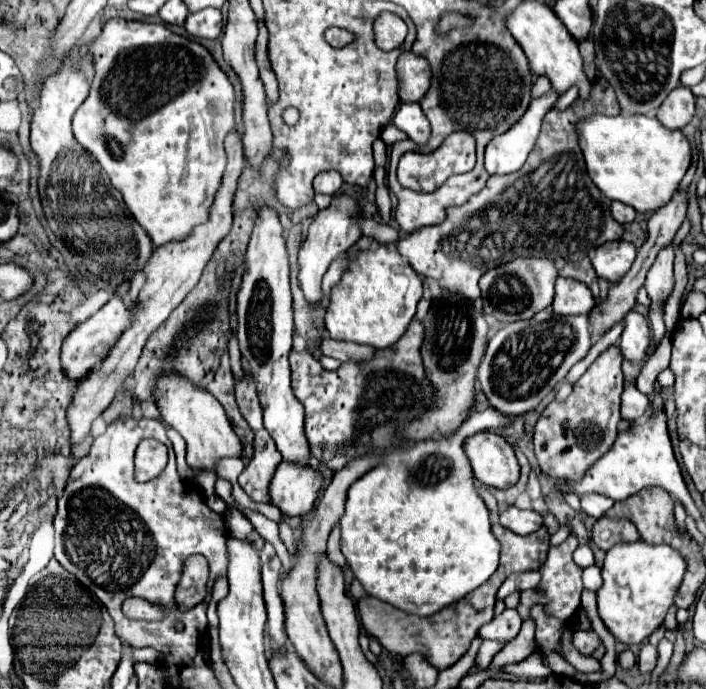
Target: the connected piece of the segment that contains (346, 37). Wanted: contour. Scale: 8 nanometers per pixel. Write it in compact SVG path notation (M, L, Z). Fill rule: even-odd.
M328 29L324 37L326 37L326 41L328 41L332 47L336 47L336 49L346 47L346 45L350 45L350 43L354 41L354 35L352 35L352 33L346 33L346 31L342 31L342 29Z

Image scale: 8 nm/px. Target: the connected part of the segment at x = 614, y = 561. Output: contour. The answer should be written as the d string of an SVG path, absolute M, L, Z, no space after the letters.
M638 539L634 543L620 541L612 549L608 549L604 565L602 565L604 585L596 593L598 613L600 613L600 619L604 621L604 625L608 627L608 631L624 645L640 645L644 639L648 639L662 625L668 609L674 605L674 597L682 585L686 565L688 565L686 559L666 543L650 545L642 539Z

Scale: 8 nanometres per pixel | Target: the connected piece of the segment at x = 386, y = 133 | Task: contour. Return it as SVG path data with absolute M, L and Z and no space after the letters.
M388 123L388 125L382 129L380 137L382 137L382 141L384 141L386 145L392 145L392 143L396 143L396 141L406 139L406 133L404 133L404 131L400 131L394 123Z

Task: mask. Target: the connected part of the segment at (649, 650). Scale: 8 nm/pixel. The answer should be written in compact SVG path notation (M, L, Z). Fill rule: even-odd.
M646 643L642 649L640 649L640 655L638 655L638 671L640 673L650 673L654 667L656 667L656 657L658 657L658 651L656 647L652 647L650 643Z

